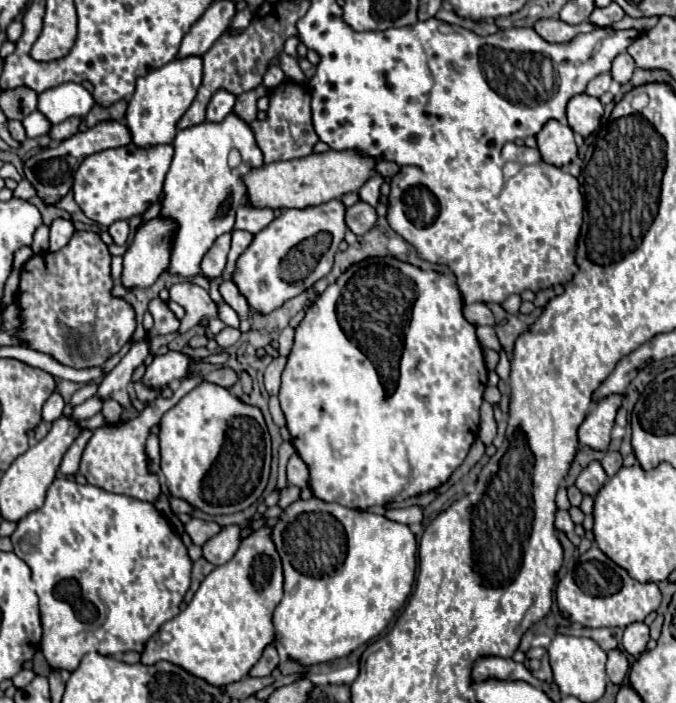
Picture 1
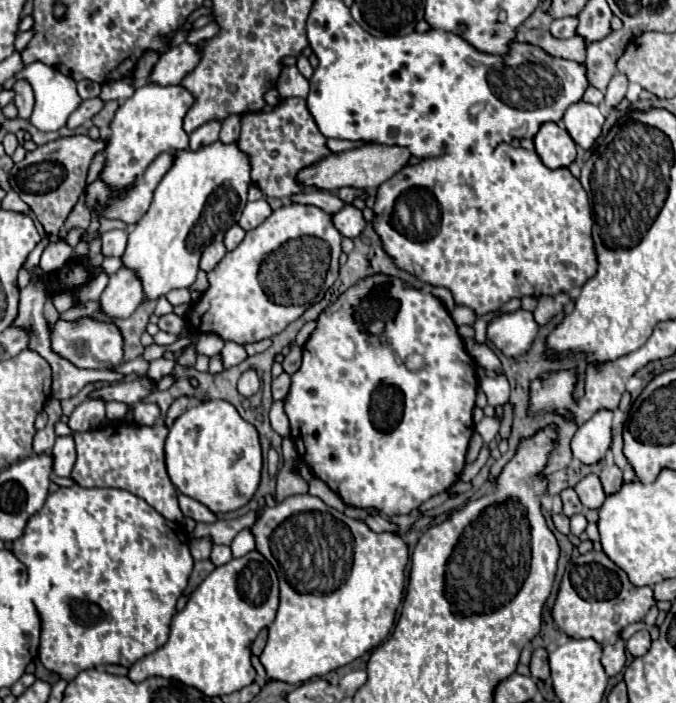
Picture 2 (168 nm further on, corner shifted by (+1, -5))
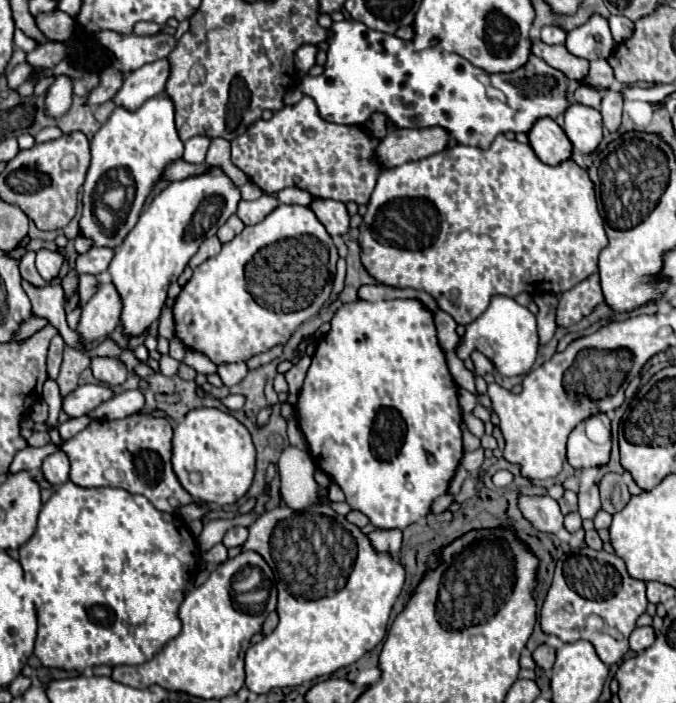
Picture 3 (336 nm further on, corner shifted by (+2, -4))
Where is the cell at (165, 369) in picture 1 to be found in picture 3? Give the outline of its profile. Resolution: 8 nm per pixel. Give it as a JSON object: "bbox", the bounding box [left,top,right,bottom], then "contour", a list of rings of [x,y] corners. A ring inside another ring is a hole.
{"bbox":[63,385,113,417],"contour":[[[79,385],[73,393],[69,393],[63,399],[63,411],[69,417],[85,415],[111,397],[113,397],[113,391],[105,385]]]}

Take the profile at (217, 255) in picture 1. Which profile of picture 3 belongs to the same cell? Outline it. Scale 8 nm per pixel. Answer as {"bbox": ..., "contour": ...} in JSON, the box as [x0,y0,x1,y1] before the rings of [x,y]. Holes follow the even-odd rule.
{"bbox":[189,237,221,269],"contour":[[[209,237],[209,239],[205,239],[205,243],[201,243],[197,255],[189,261],[189,265],[195,269],[197,265],[201,265],[203,261],[207,261],[209,257],[215,257],[219,251],[221,251],[221,241],[217,237]]]}

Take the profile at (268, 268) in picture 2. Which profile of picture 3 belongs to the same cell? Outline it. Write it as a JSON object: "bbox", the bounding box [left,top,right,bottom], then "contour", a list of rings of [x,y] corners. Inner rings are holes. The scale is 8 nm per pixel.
{"bbox":[173,205,337,363],"contour":[[[279,205],[261,223],[245,227],[241,235],[225,243],[221,253],[193,269],[191,281],[181,289],[173,305],[175,335],[195,351],[205,353],[213,363],[247,361],[273,345],[283,345],[291,333],[317,315],[333,291],[337,247],[317,215],[303,205]]]}

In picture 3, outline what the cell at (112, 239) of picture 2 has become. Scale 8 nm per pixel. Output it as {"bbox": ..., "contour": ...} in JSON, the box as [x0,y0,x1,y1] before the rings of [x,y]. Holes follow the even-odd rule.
{"bbox":[75,247,115,275],"contour":[[[93,247],[87,253],[83,253],[83,255],[77,257],[75,269],[77,269],[79,275],[81,273],[99,275],[99,273],[103,273],[109,267],[113,255],[115,255],[115,251],[111,247]]]}

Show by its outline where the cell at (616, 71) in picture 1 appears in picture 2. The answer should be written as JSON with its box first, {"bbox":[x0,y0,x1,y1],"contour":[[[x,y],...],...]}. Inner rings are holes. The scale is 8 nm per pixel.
{"bbox":[604,74,628,108],"contour":[[[616,74],[616,76],[610,80],[610,84],[608,84],[608,90],[606,90],[606,94],[604,94],[604,104],[606,104],[608,108],[616,108],[616,106],[620,104],[620,100],[624,98],[626,88],[628,88],[626,76],[624,76],[624,74]]]}

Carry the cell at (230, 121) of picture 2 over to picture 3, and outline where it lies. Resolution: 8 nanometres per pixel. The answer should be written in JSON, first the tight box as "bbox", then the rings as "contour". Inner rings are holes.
{"bbox":[205,137,249,187],"contour":[[[215,137],[215,139],[211,141],[211,147],[209,147],[209,151],[207,151],[205,163],[207,163],[207,165],[217,165],[217,167],[221,167],[221,169],[233,179],[233,183],[237,183],[237,187],[241,187],[241,185],[245,185],[245,183],[249,181],[247,175],[231,163],[231,143],[229,143],[227,139]]]}

